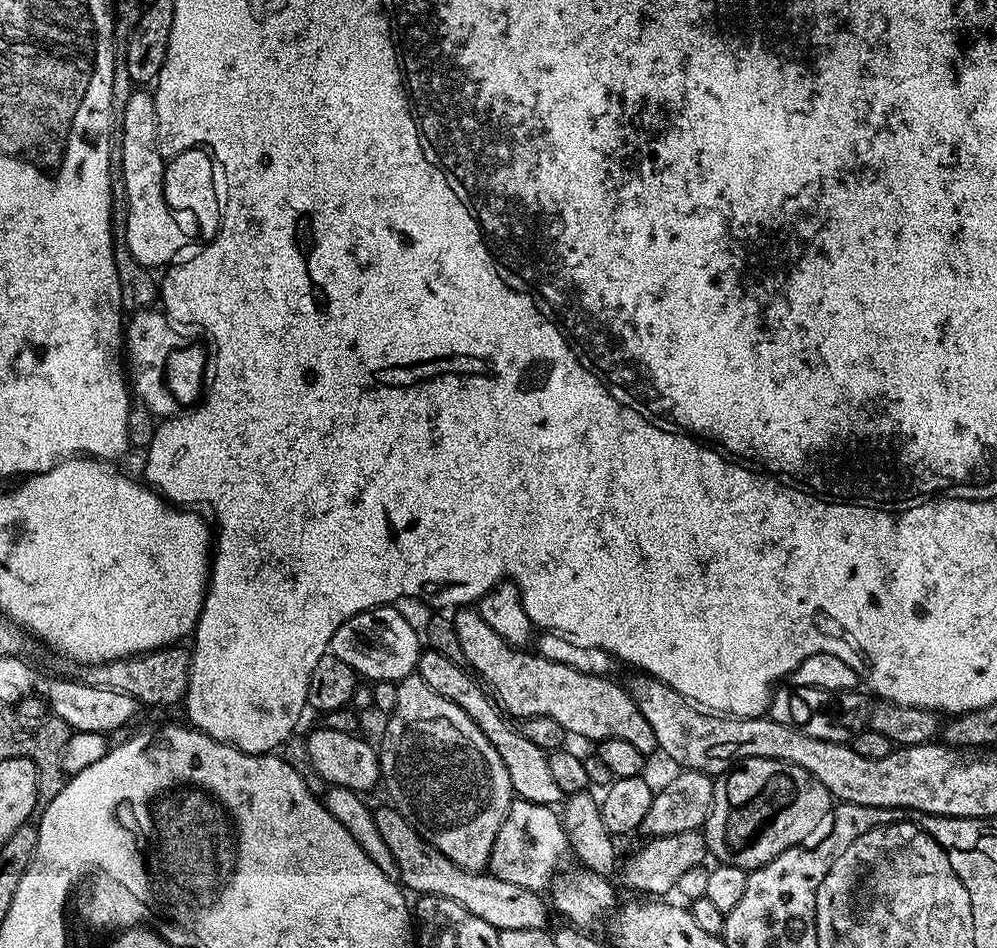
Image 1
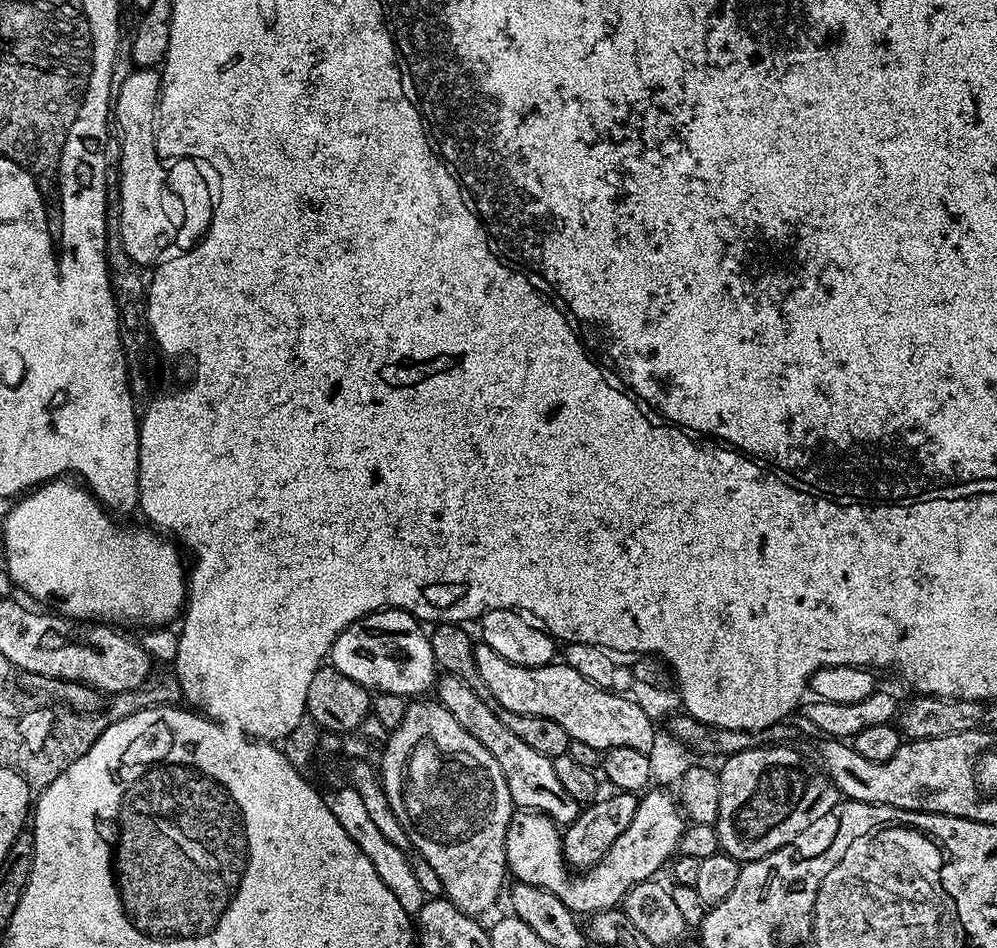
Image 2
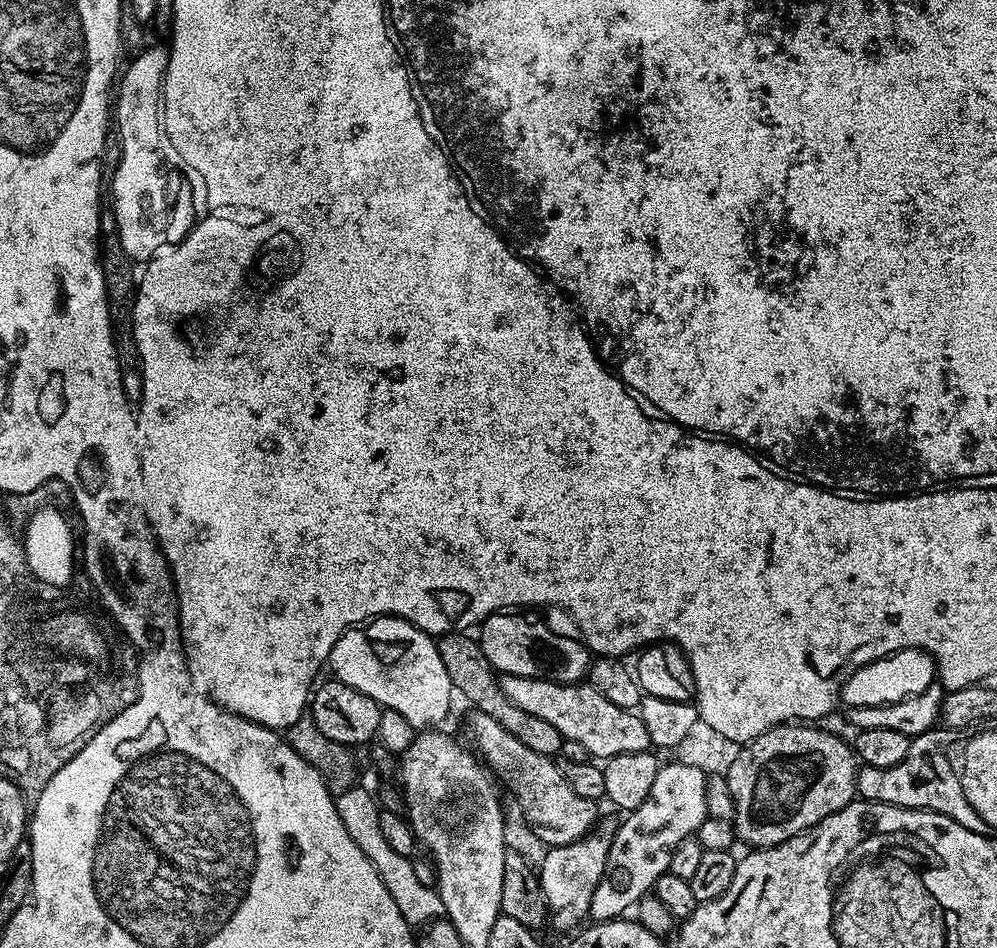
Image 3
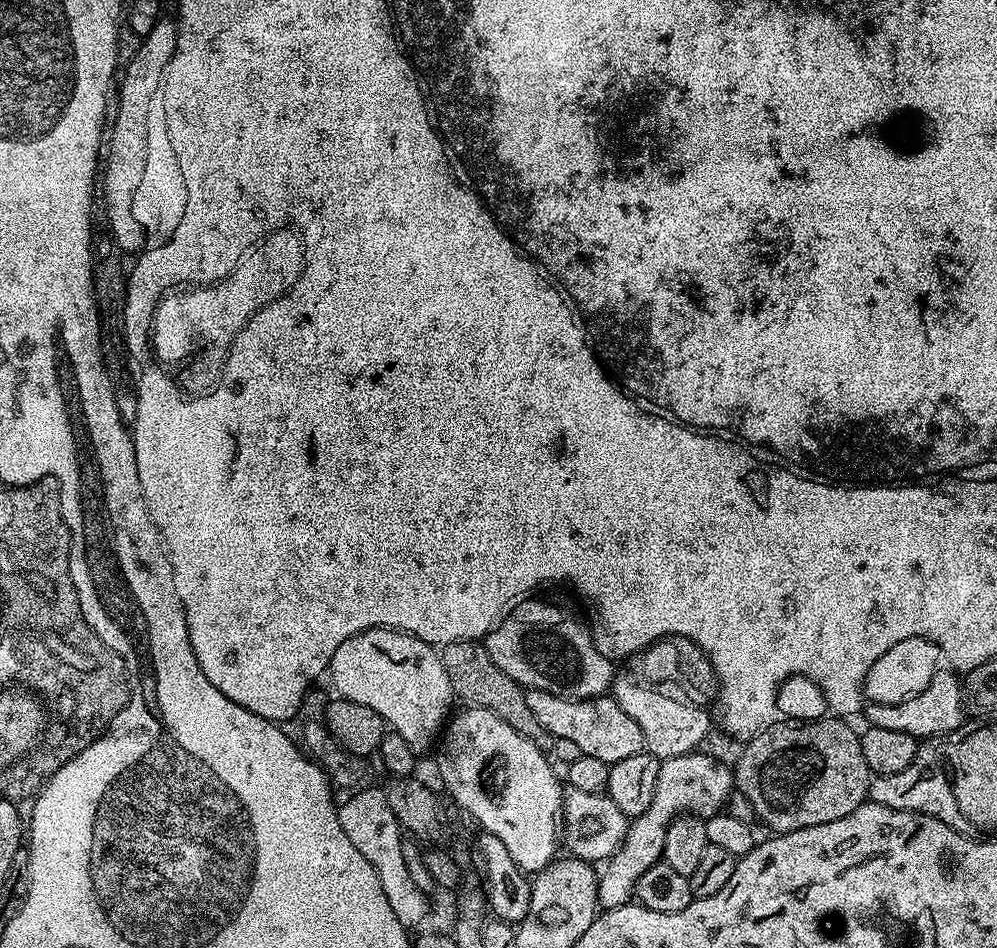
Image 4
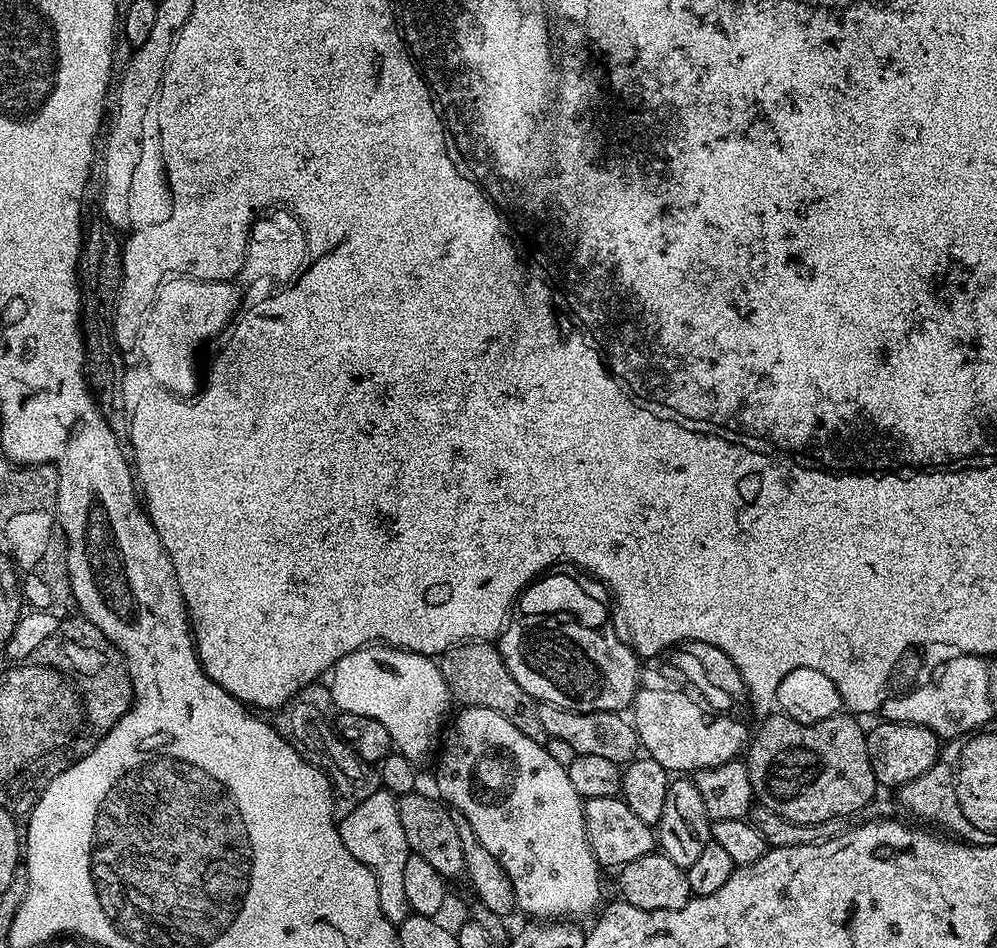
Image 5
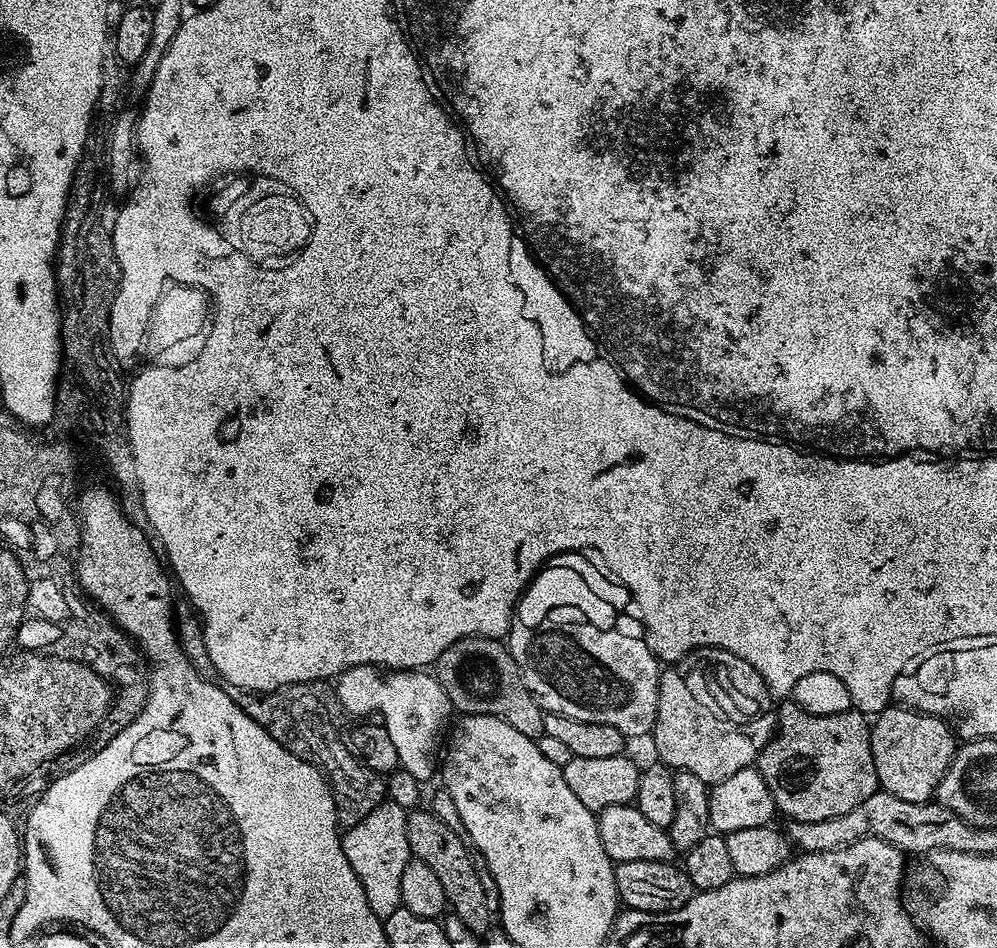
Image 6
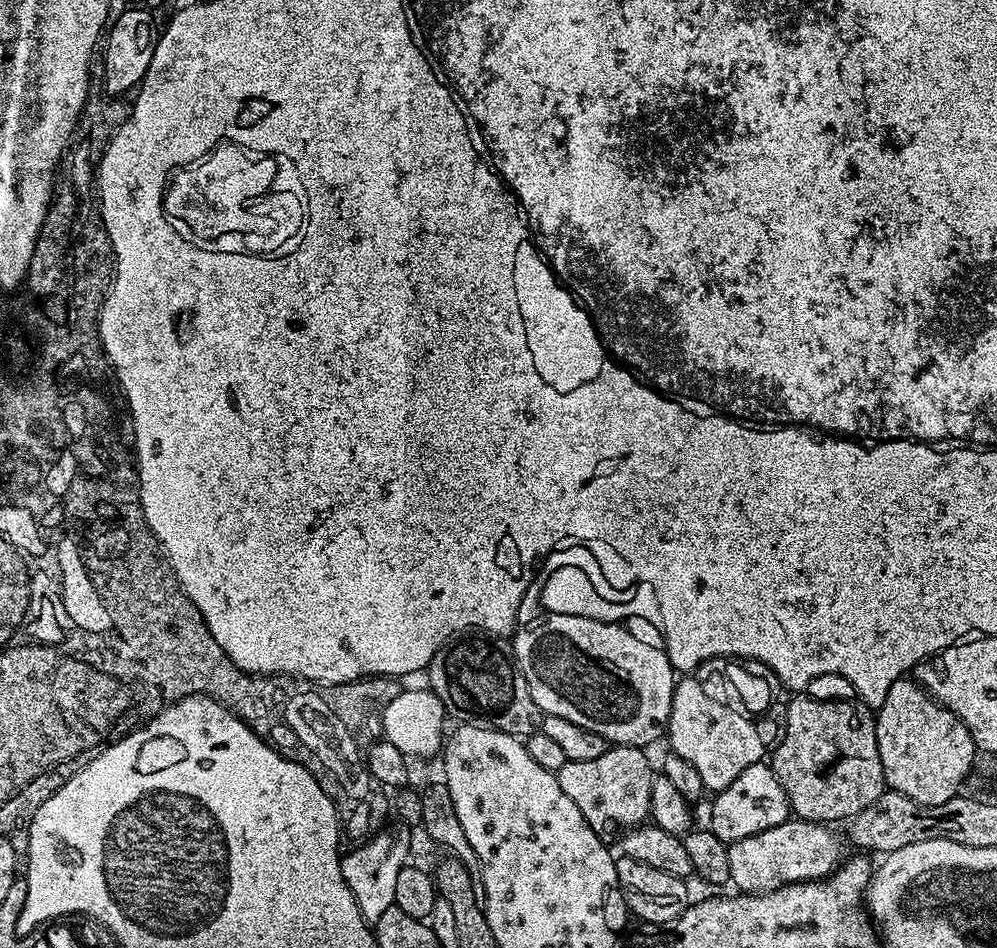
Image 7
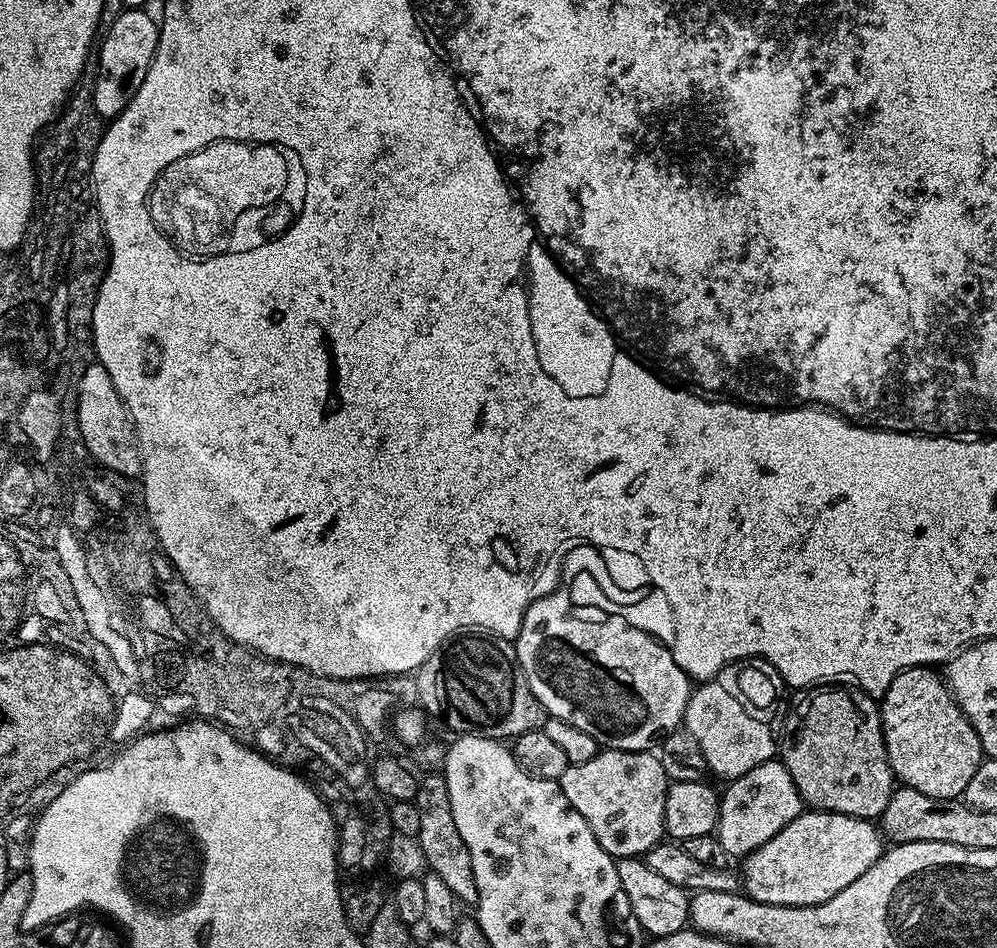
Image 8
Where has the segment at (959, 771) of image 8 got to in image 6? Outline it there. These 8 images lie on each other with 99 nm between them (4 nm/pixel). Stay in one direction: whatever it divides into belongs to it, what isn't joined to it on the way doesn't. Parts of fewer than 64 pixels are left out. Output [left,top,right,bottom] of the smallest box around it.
[870,706,958,803]

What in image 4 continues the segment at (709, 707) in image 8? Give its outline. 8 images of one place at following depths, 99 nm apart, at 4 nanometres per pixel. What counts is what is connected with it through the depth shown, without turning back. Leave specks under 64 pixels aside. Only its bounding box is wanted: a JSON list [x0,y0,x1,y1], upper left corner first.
[614,679,708,761]

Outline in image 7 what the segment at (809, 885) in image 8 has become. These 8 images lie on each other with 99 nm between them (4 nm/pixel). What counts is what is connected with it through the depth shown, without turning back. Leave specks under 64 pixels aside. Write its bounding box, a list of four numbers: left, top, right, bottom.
[728,818,846,894]

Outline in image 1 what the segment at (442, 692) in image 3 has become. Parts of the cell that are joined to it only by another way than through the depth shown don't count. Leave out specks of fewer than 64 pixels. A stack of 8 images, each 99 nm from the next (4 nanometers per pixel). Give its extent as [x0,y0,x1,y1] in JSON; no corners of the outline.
[329,606,422,681]

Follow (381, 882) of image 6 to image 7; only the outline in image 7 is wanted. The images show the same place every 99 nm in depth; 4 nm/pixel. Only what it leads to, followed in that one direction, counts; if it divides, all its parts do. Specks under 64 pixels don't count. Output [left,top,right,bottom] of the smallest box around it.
[340,828,409,926]

